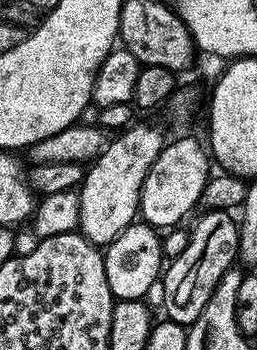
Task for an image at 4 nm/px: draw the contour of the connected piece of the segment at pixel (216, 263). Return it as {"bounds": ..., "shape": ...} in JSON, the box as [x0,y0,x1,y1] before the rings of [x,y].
{"bounds":[161,210,239,328],"shape":[[[209,210],[200,215],[195,227],[190,227],[185,250],[166,263],[161,275],[163,310],[167,313],[164,315],[185,328],[201,316],[205,304],[209,304],[209,296],[213,296],[213,288],[217,288],[221,276],[236,265],[239,253],[239,228],[227,210]]]}

